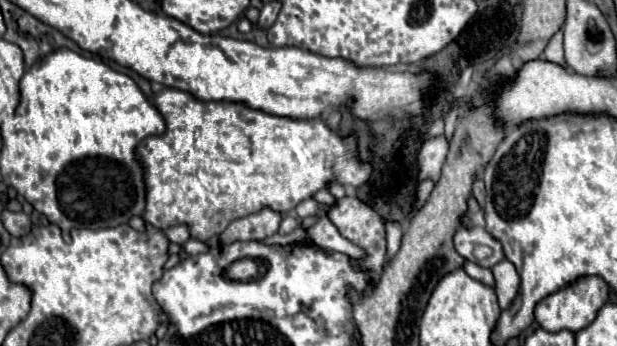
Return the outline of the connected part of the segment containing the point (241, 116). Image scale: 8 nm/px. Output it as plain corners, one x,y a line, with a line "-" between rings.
165,88
153,102
165,118
167,130
163,136
145,138
139,144
137,154
145,164
147,184
147,210
143,218
159,230
185,224
195,238
209,240
219,236
229,222
243,218
245,214
255,214
263,208
287,214
295,210
299,202
313,198
315,192
329,188
331,184
359,188
373,172
371,162
359,158
357,134
351,132
341,136
337,130
329,128
321,116
307,120
275,116
255,110
243,102
203,102
177,88

